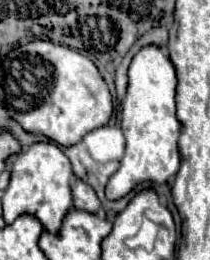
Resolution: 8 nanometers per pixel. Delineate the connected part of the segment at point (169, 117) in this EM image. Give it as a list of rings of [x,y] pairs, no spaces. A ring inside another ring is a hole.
[[[144,47],[130,65],[128,91],[122,101],[122,131],[126,137],[126,153],[120,161],[118,171],[106,185],[106,197],[110,201],[128,195],[140,183],[168,183],[170,177],[180,169],[178,135],[180,121],[176,119],[176,71],[168,53],[160,47]]]

